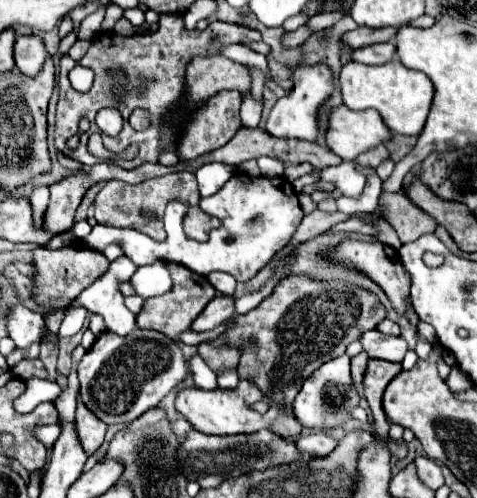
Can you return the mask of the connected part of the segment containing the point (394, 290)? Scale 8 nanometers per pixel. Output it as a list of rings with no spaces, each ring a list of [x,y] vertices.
[[[348,239],[336,247],[334,255],[344,259],[346,263],[352,263],[356,269],[374,279],[384,289],[396,311],[404,315],[404,297],[408,297],[408,275],[400,263],[398,253],[392,247],[378,241],[364,243]]]

